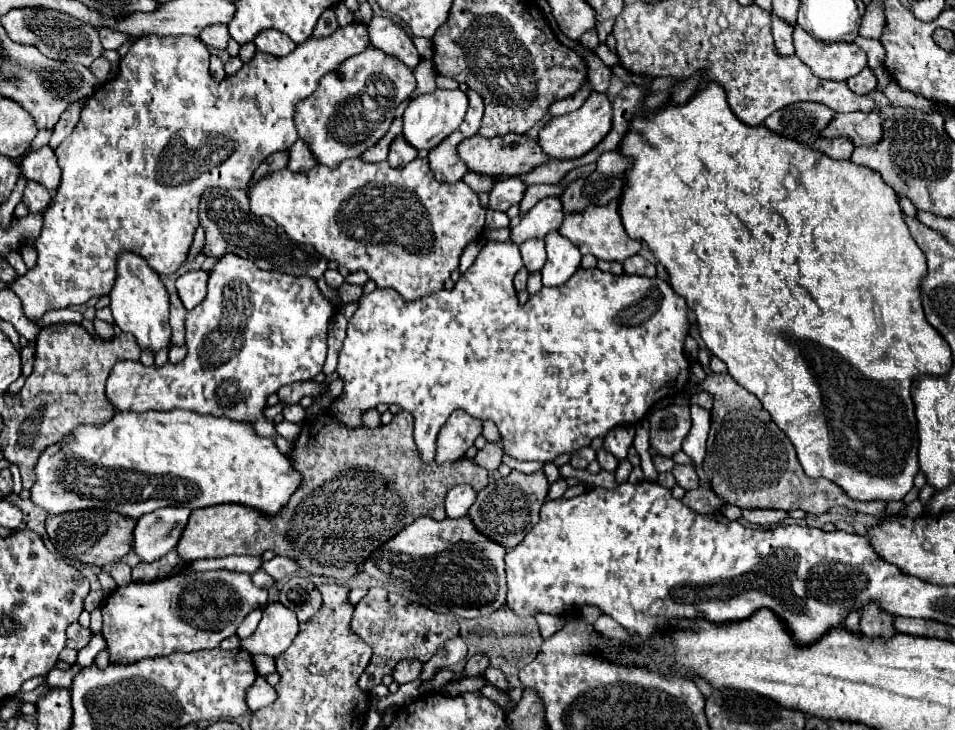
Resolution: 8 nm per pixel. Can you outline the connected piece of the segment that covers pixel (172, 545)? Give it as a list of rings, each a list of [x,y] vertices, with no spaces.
[[[161,508],[137,520],[133,530],[133,550],[141,562],[161,560],[177,548],[187,526],[191,508]]]

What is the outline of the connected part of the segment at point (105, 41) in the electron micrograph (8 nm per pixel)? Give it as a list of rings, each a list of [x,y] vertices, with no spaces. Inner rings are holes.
[[[99,30],[99,40],[101,40],[101,46],[107,48],[107,50],[117,50],[123,42],[127,40],[135,40],[135,38],[129,38],[129,36],[121,36],[121,32],[113,32],[113,30]]]

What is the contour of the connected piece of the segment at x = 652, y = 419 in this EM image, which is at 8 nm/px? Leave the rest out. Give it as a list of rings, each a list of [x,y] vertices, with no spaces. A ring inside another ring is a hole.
[[[689,406],[655,408],[649,414],[649,424],[651,424],[649,434],[651,446],[657,450],[657,454],[673,458],[677,452],[681,452],[683,440],[691,430]]]

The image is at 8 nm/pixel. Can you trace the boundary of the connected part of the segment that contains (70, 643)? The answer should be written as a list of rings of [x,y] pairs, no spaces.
[[[73,622],[67,628],[67,648],[73,648],[79,652],[89,644],[89,640],[91,640],[91,630],[83,628],[79,622]]]

